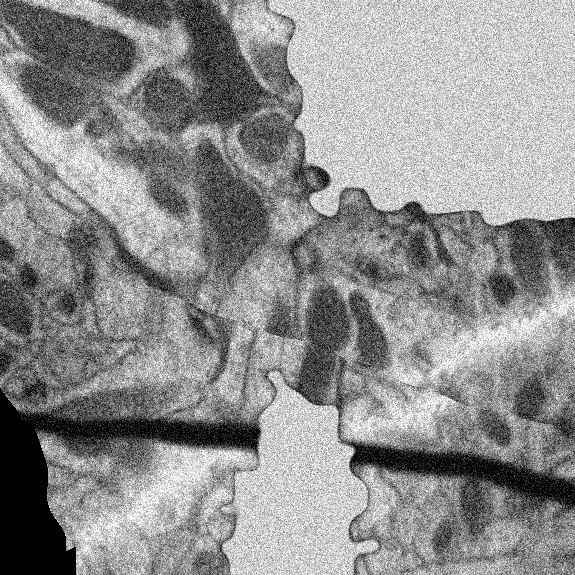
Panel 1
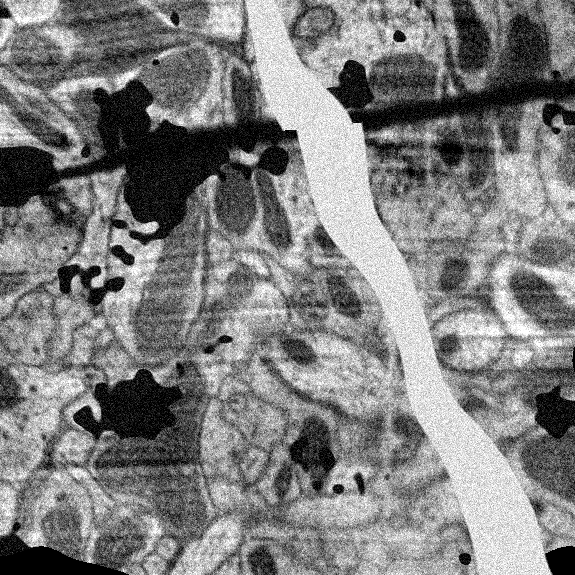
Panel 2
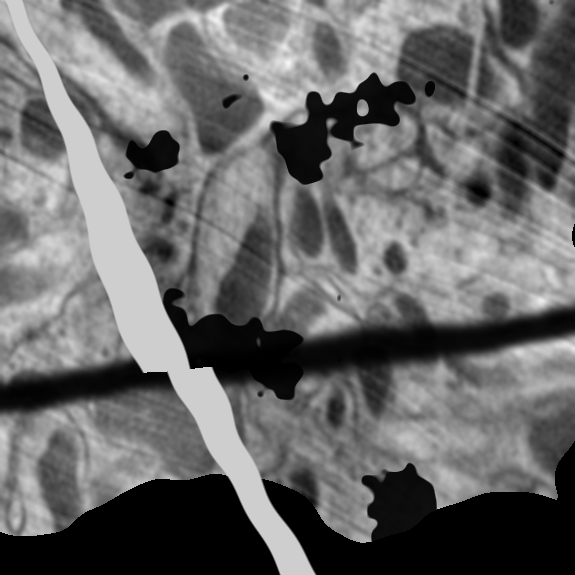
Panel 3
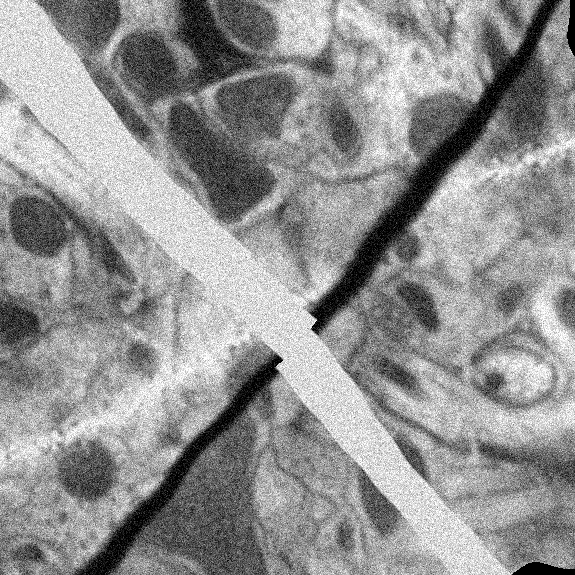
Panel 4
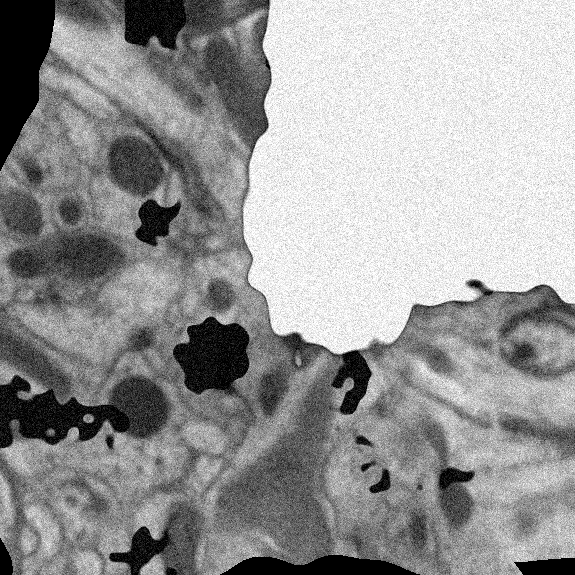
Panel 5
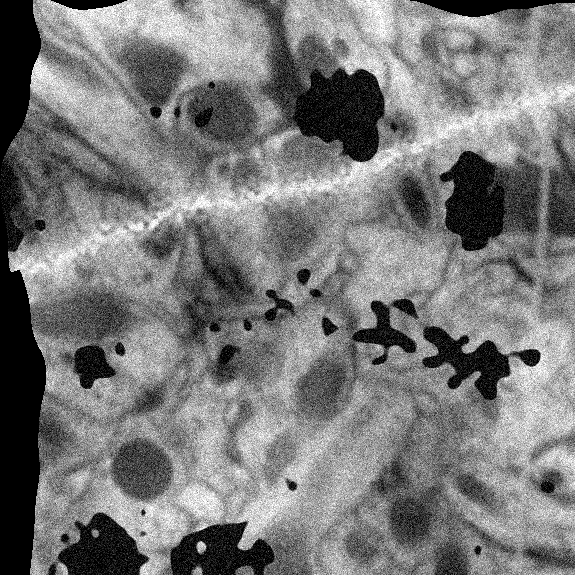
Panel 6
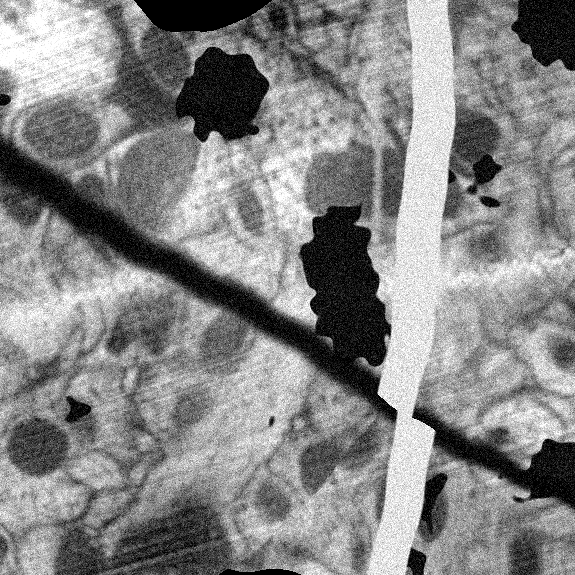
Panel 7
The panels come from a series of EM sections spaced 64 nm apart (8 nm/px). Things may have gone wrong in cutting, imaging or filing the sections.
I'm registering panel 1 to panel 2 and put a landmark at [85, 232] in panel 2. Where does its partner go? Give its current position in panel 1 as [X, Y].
[225, 355]

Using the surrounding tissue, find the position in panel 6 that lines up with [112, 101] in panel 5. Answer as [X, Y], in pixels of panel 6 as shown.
[114, 169]

